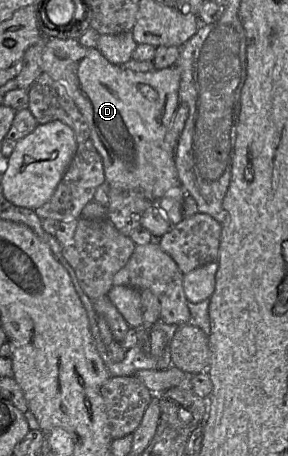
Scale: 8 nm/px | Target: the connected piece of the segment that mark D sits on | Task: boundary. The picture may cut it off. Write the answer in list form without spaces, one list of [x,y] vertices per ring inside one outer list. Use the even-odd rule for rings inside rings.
[[[50,37],[47,38],[46,45],[42,53],[41,67],[43,72],[47,73],[51,78],[63,83],[67,87],[71,98],[75,102],[76,106],[78,107],[88,126],[90,127],[90,139],[92,140],[94,147],[102,157],[105,183],[109,188],[115,187],[139,191],[144,194],[147,199],[156,203],[168,192],[168,190],[181,185],[181,181],[179,179],[177,168],[175,165],[175,150],[166,142],[165,139],[174,112],[179,105],[178,93],[180,85],[180,68],[176,64],[164,69],[154,69],[145,72],[136,72],[125,69],[120,65],[110,63],[97,47],[85,47],[76,38],[63,39],[59,37]]]

